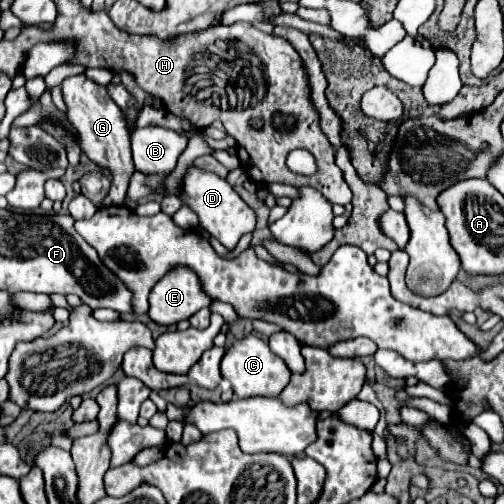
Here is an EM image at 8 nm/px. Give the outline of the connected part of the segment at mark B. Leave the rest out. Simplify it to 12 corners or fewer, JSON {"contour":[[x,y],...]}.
{"contour":[[156,126],[130,130],[136,170],[172,174],[188,136]]}

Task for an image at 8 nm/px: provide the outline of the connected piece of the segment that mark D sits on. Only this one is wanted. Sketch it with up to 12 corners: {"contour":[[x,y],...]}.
{"contour":[[188,168],[182,200],[232,250],[256,212],[224,178]]}

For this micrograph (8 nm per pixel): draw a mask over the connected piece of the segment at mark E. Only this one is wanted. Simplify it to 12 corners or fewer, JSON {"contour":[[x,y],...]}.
{"contour":[[182,266],[150,292],[148,316],[176,326],[210,298]]}

